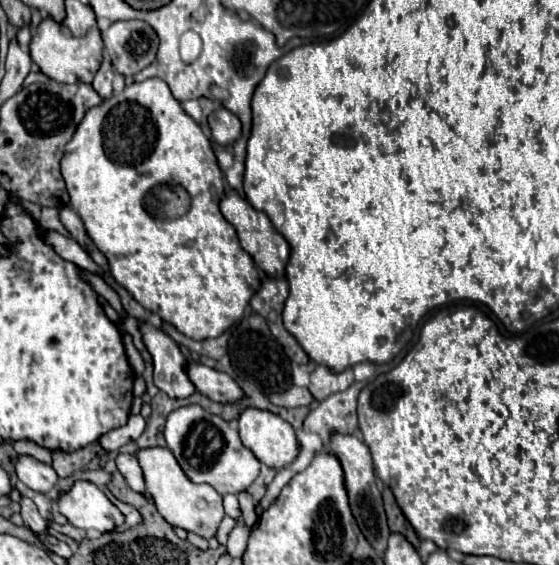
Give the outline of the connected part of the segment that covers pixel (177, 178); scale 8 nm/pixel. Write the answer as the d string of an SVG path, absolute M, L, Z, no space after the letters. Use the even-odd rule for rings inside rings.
M149 78L145 82L133 82L129 86L125 86L123 92L119 94L113 94L111 98L103 100L99 106L91 108L83 122L79 124L73 140L67 144L65 148L65 156L61 160L61 174L63 174L63 180L67 184L67 192L71 196L71 208L81 216L87 232L89 232L89 238L93 240L93 244L107 256L109 260L109 266L111 266L111 276L117 280L117 284L121 284L131 296L135 296L135 300L149 312L155 312L159 314L165 322L173 324L181 334L193 338L193 340L207 340L207 338L217 338L221 336L233 322L237 322L251 296L261 288L261 280L259 280L259 274L257 274L257 268L255 268L255 262L253 258L241 248L239 240L237 240L237 232L235 228L223 218L221 210L219 210L219 202L221 198L225 196L225 178L223 178L223 172L217 164L217 158L211 150L211 142L209 138L203 134L201 126L181 108L181 104L173 98L169 86L161 80L161 78ZM171 182L177 182L179 186L185 184L185 190L187 194L191 196L191 208L185 216L179 216L179 218L155 218L153 216L153 202L151 202L151 190L157 186L157 184L171 184Z

